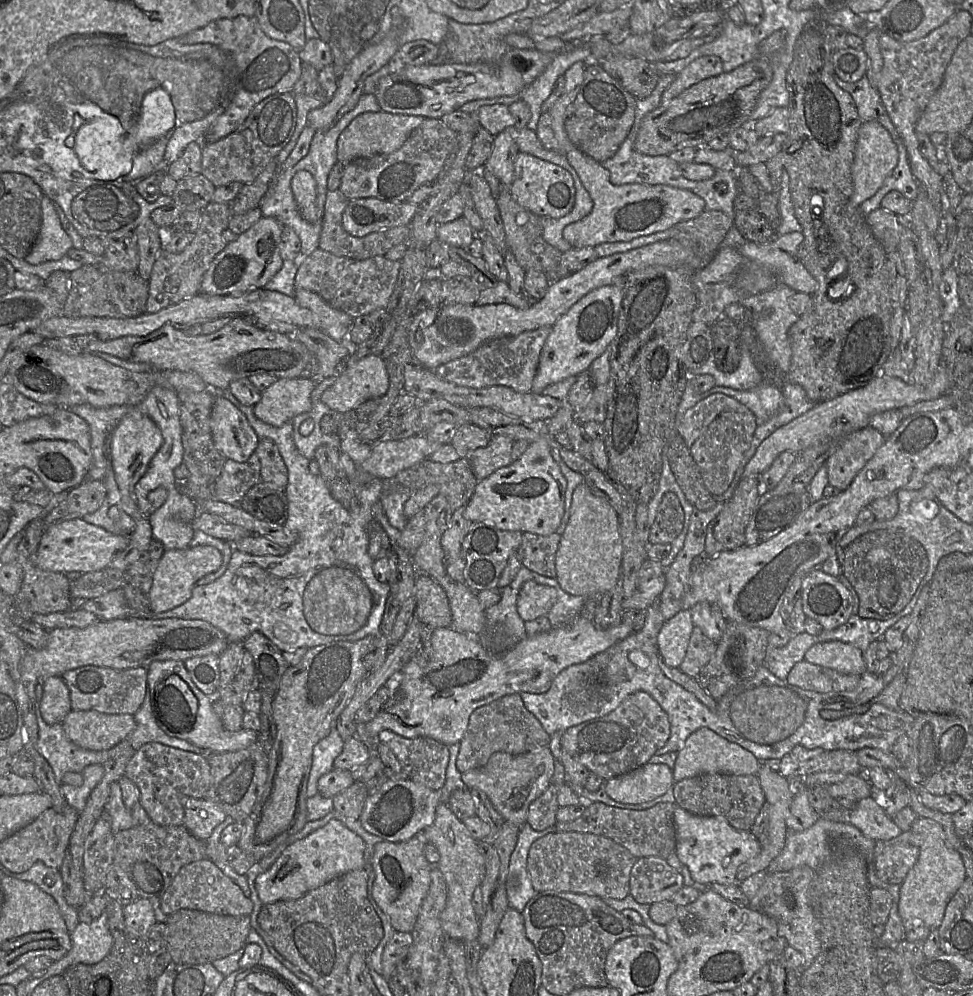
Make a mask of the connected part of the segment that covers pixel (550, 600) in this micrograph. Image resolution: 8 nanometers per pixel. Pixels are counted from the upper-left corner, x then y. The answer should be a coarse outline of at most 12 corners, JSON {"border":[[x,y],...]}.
{"border":[[530,580],[517,609],[525,622],[547,616],[555,588]]}

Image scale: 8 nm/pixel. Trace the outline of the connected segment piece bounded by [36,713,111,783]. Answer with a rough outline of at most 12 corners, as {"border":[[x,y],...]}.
{"border":[[36,713],[38,752],[62,783],[67,772],[103,765],[108,751],[71,742],[61,724]]}

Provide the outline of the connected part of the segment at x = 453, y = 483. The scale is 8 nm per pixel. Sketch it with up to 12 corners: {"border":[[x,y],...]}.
{"border":[[427,458],[394,480],[409,491],[437,485],[453,512],[478,483],[468,458]]}

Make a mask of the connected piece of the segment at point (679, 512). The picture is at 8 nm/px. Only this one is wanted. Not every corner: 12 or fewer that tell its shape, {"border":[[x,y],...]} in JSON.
{"border":[[667,492],[650,528],[650,544],[671,544],[685,516]]}

